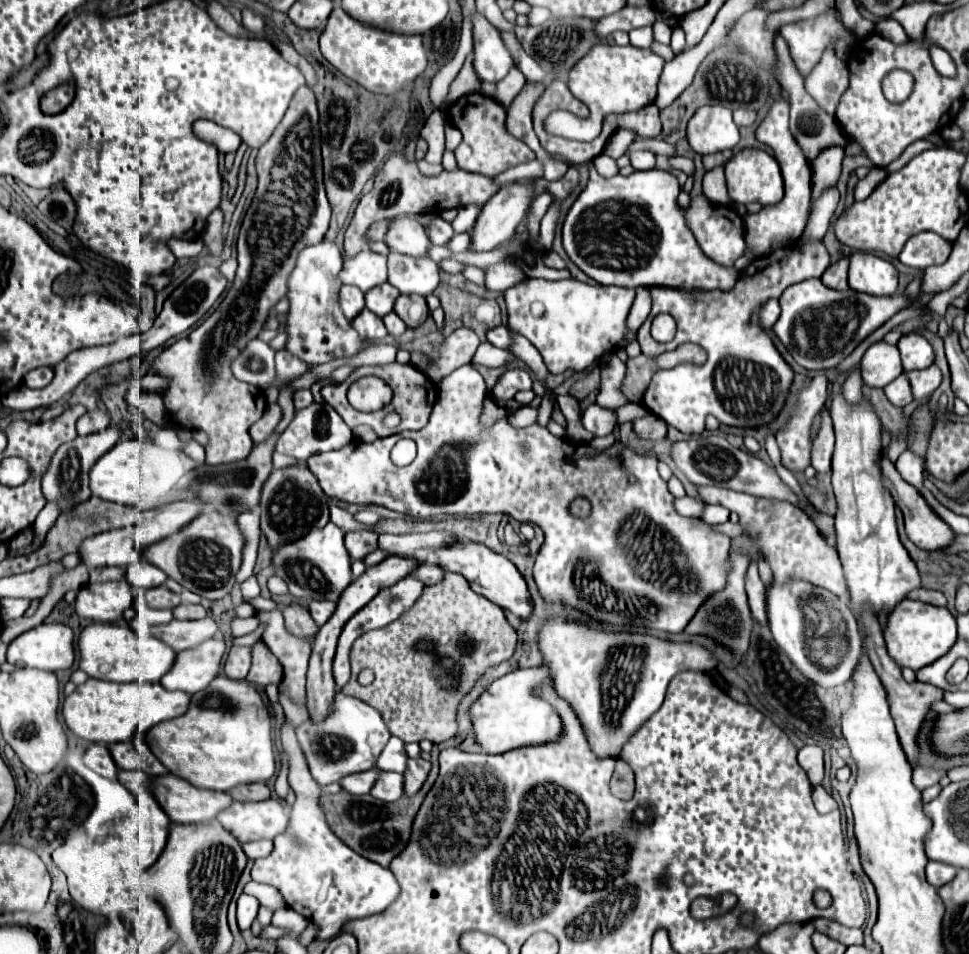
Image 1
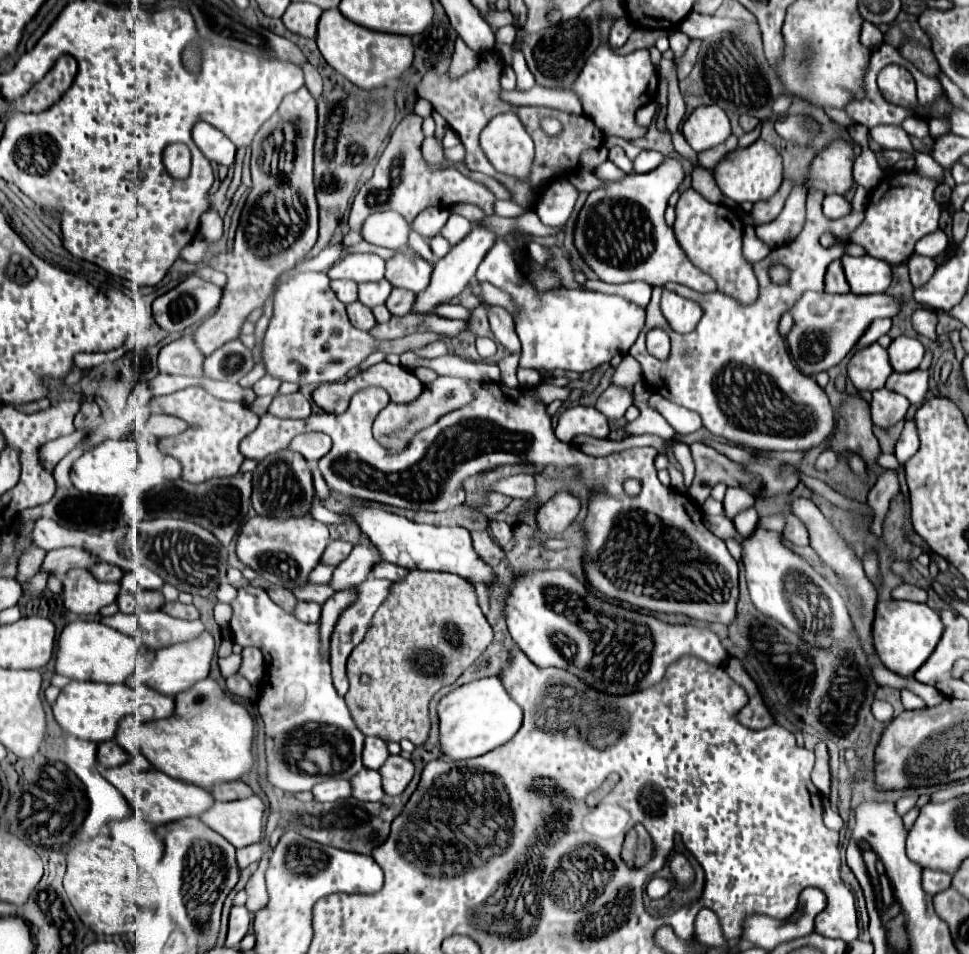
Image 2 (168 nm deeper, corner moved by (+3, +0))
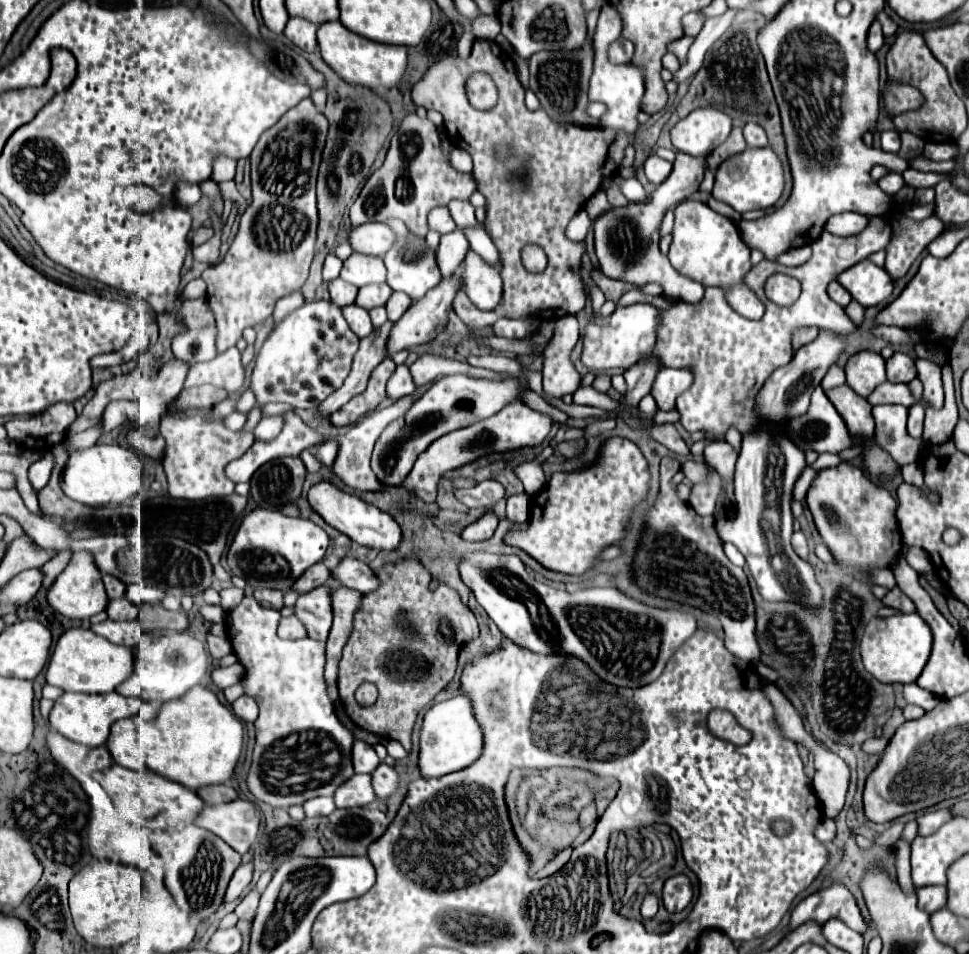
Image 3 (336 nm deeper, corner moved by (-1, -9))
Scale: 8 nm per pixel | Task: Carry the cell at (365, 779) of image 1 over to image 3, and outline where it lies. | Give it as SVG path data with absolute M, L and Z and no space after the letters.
M315 797L303 803L305 815L307 817L317 817L317 815L331 815L331 811L335 811L335 801L333 797Z

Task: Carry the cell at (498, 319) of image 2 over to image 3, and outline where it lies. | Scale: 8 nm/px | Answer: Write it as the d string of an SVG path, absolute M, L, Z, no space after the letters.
M469 251L463 263L463 281L467 281L467 297L481 311L493 311L501 303L503 285L499 273L491 269L475 251Z

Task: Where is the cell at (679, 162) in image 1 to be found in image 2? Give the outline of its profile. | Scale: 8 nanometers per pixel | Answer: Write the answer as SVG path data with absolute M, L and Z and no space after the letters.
M697 166L693 170L693 188L705 196L709 202L721 202L723 198L723 192L719 190L719 186L715 184L715 178L713 178L713 172Z

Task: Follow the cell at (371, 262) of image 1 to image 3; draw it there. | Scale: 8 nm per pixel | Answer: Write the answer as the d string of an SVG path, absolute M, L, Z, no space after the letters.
M353 253L343 263L339 277L351 285L357 285L357 287L365 287L371 283L381 285L381 283L385 283L385 265L383 265L381 257Z

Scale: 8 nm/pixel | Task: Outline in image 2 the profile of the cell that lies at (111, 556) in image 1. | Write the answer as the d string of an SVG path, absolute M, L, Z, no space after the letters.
M59 548L59 550L47 552L47 556L41 564L41 570L47 572L47 574L63 576L71 568L89 568L95 562L97 560L81 548Z

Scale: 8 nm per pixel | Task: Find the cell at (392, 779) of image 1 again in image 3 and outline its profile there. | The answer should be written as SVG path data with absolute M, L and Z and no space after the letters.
M355 775L347 785L341 785L335 795L335 805L339 809L347 807L365 807L377 799L373 785L371 785L371 775Z

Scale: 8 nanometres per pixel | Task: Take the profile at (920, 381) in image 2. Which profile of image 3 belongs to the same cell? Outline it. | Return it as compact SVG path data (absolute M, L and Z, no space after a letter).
M885 381L883 385L879 385L871 395L869 395L871 405L883 405L883 403L899 403L905 407L911 407L917 403L915 395L911 393L907 383L891 383Z

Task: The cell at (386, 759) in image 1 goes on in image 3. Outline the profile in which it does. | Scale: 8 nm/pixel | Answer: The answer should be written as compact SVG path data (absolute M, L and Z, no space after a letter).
M355 741L353 745L353 765L355 773L373 773L379 767L381 759L377 757L375 749L363 741Z

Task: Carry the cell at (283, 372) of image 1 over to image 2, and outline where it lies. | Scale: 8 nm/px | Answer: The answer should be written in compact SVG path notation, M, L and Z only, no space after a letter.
M263 376L259 382L253 384L253 392L255 392L255 396L271 396L279 390L279 384L281 382L271 376Z

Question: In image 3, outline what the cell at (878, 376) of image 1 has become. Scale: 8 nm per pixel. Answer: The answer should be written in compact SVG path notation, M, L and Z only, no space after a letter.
M861 351L853 355L845 367L847 385L861 397L869 397L873 389L887 381L885 359L873 351Z

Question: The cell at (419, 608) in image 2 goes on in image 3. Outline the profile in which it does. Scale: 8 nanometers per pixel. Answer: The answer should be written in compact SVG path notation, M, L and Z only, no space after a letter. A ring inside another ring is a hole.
M397 561L395 565L387 565L377 571L377 577L381 579L381 587L363 597L363 609L357 613L355 629L343 649L343 659L339 665L339 697L355 725L379 737L395 739L407 751L411 751L411 733L419 711L451 683L455 677L459 651L467 641L479 637L479 625L469 607L461 603L457 593L447 585L433 585L431 573L417 561ZM363 681L371 681L379 689L379 699L371 707L357 705L353 697L355 689Z

